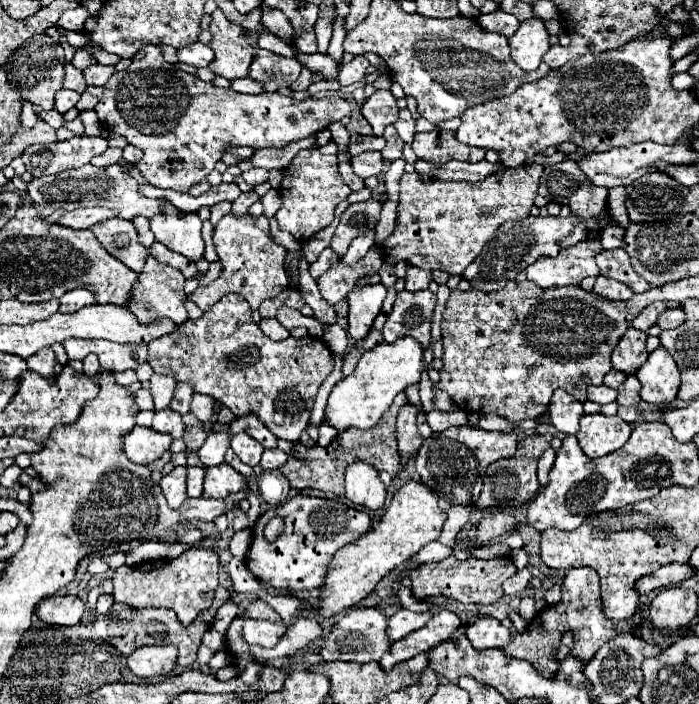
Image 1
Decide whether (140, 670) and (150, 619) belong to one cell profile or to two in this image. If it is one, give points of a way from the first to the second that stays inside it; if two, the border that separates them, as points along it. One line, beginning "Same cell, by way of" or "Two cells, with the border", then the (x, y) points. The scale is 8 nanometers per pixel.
Two cells, with the border (126, 657), (128, 657), (136, 648), (139, 648), (140, 646), (174, 645), (175, 649), (178, 649), (177, 663)

